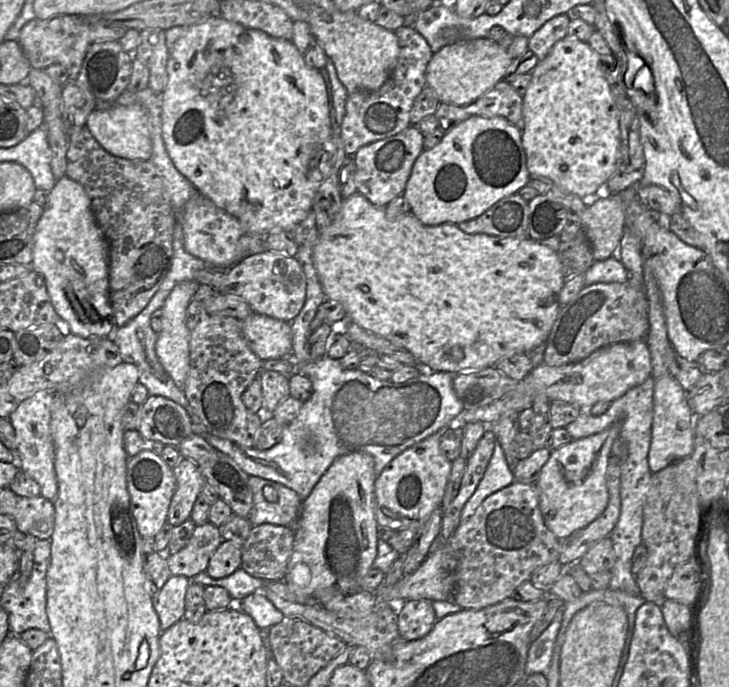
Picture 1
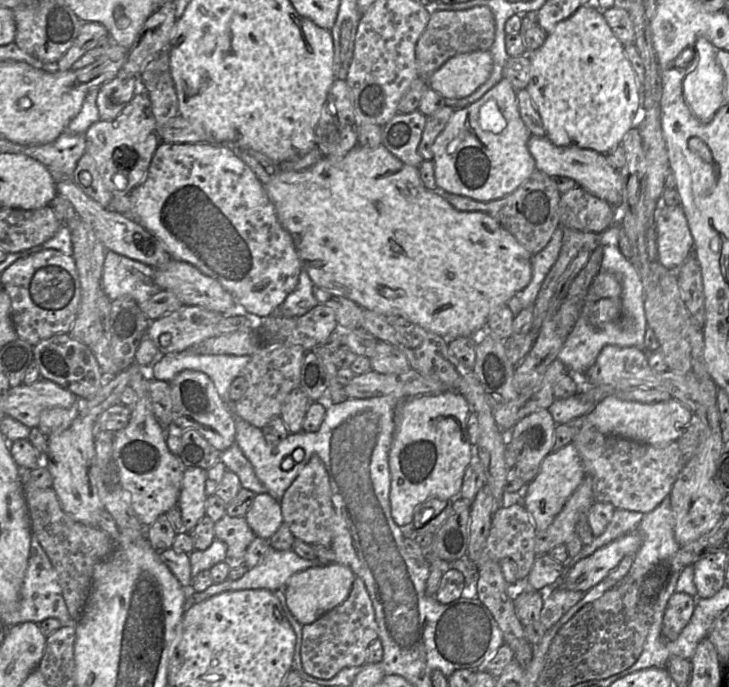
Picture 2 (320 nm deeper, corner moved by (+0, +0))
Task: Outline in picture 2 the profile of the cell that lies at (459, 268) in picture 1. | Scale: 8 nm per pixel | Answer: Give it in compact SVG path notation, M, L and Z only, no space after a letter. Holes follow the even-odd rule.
M382 144L374 149L356 145L341 160L322 157L318 163L302 171L282 169L263 187L274 205L278 219L291 235L302 269L315 286L343 296L363 309L400 315L447 340L469 336L478 336L478 340L480 334L486 330L490 314L497 307L508 304L509 300L531 281L533 255L511 233L484 212L456 210L441 195L424 186L417 166L404 164Z

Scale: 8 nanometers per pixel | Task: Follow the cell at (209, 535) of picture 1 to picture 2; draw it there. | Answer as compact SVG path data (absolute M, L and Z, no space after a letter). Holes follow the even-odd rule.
M225 514L214 525L215 539L223 541L226 546L225 563L231 568L237 568L244 564L246 549L256 537L248 525L245 517L231 517Z

